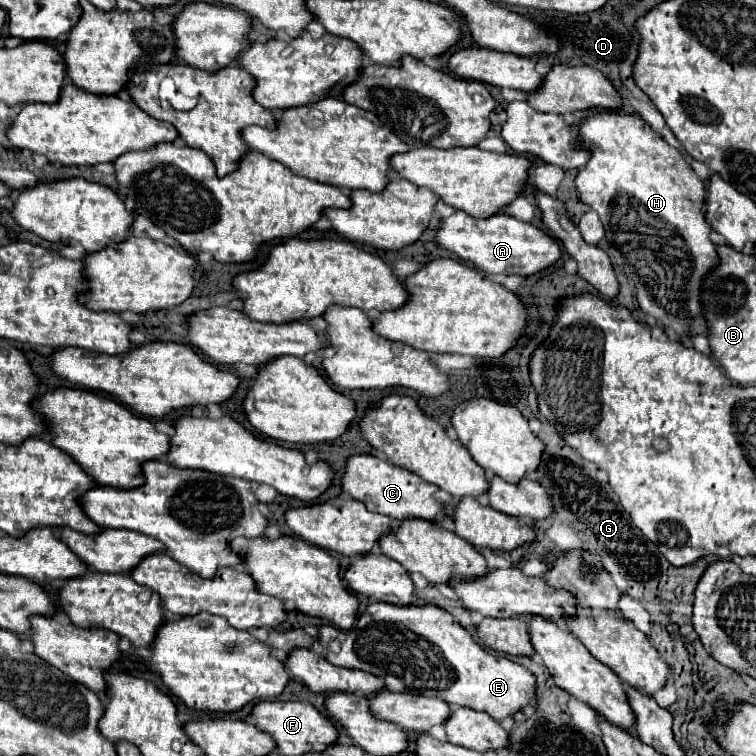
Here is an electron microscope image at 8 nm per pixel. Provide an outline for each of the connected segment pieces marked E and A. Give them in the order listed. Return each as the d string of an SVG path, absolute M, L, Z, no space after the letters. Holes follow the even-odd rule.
M371 602L361 616L357 616L355 626L351 630L339 630L331 624L319 626L317 642L323 646L323 656L331 664L337 666L349 666L359 668L365 672L375 674L377 678L383 678L385 688L393 692L407 692L407 694L421 694L421 696L433 696L445 700L449 706L469 706L473 710L487 712L495 720L501 720L505 716L515 714L521 706L527 706L529 696L535 692L535 676L525 670L523 666L515 664L513 660L505 656L491 654L483 650L473 636L453 620L453 616L435 604L407 604L407 606L395 606L389 602ZM339 638L339 650L335 654L329 654L329 642Z
M455 210L453 216L441 220L439 228L435 230L435 242L457 254L463 262L473 262L477 270L489 274L529 276L551 266L561 256L559 244L547 232L529 222L519 222L507 214L471 218L465 212Z

